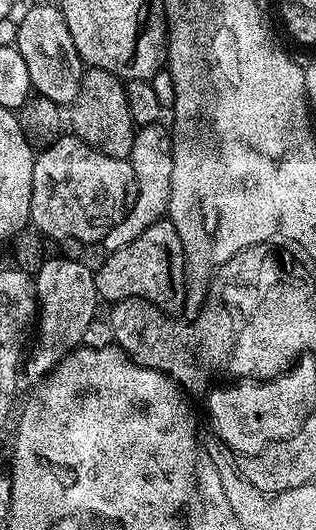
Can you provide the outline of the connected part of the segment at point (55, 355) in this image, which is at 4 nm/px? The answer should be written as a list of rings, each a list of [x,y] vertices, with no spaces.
[[[70,258],[45,259],[42,270],[34,279],[38,305],[38,347],[29,351],[24,372],[26,376],[39,381],[47,377],[70,351],[81,345],[83,331],[97,317],[96,306],[99,306],[100,299],[93,269]]]

